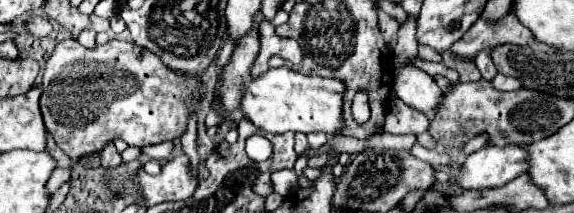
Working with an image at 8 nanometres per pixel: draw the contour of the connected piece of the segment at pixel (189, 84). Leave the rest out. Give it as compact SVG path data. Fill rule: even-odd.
M62 40L50 58L46 60L44 80L42 80L42 98L40 110L44 116L46 130L54 136L56 144L74 160L80 160L84 154L98 154L106 142L122 138L128 146L144 148L160 144L164 140L180 138L188 122L188 98L194 98L194 110L200 108L200 98L204 94L204 82L194 76L182 76L172 72L162 64L162 60L130 42L110 40L104 46L88 50L76 40Z

